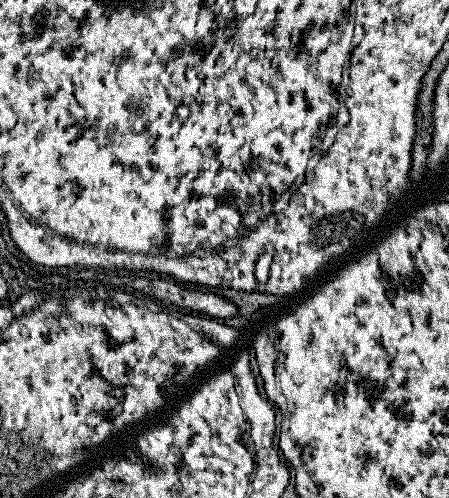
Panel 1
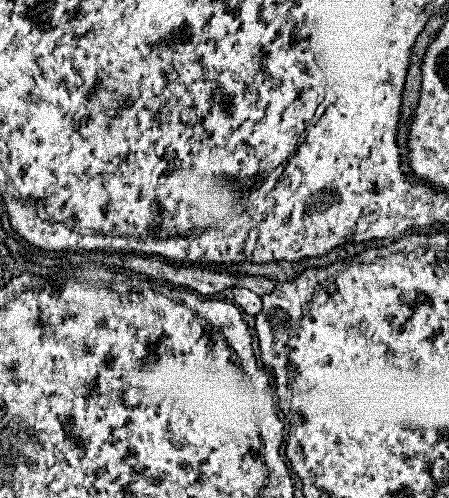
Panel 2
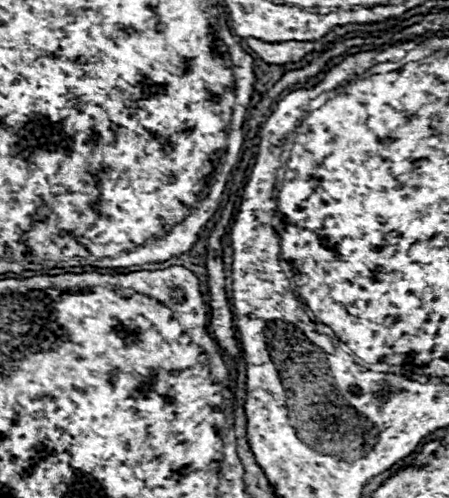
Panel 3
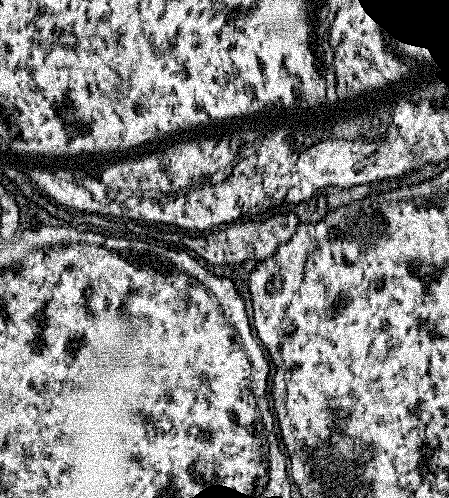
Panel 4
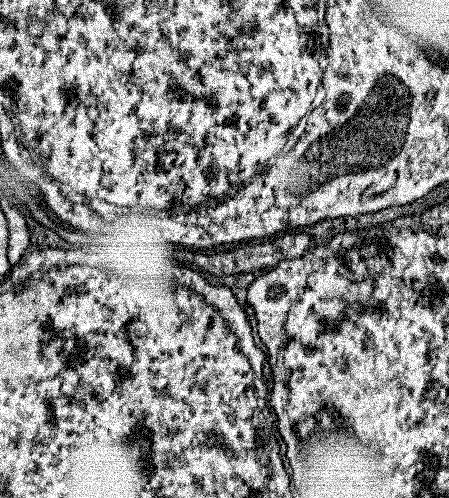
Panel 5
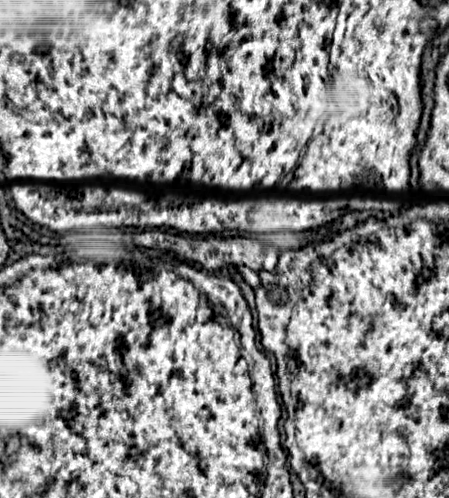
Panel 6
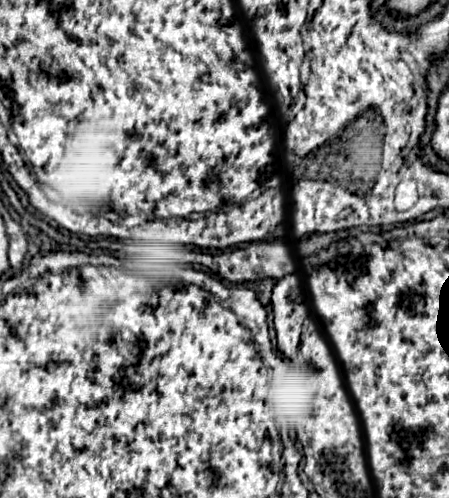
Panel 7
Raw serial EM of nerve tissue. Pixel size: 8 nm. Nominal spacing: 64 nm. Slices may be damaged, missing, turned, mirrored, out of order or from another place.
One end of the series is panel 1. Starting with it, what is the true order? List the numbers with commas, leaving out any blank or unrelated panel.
1, 2, 6, 7, 4, 5, 3

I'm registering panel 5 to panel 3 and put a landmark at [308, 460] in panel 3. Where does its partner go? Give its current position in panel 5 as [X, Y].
[420, 134]

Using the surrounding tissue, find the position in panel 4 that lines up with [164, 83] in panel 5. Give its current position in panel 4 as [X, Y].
[168, 111]

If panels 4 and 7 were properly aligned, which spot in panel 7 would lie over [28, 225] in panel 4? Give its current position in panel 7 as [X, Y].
[41, 248]

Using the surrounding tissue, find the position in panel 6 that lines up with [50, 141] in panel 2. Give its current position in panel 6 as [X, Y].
[50, 158]

